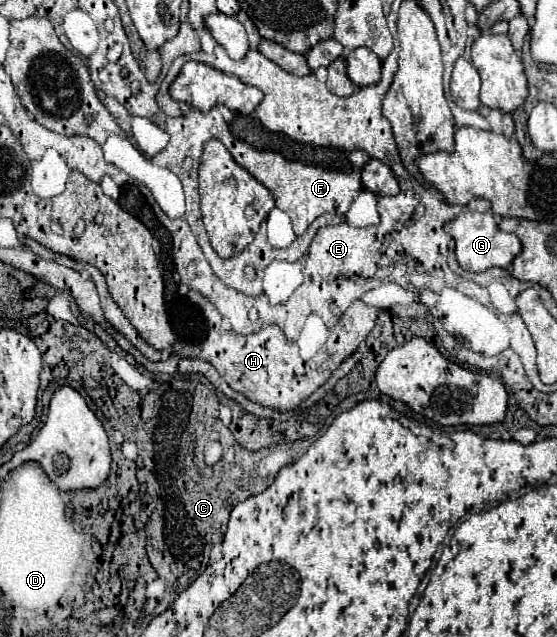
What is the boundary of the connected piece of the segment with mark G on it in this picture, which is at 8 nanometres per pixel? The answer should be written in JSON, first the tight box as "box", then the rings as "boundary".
{"box":[444,199,522,271],"boundary":[[[472,199],[468,205],[462,207],[462,211],[456,215],[456,219],[452,219],[450,223],[444,225],[444,229],[448,231],[448,235],[452,235],[456,247],[456,259],[460,263],[462,269],[466,271],[486,271],[490,267],[508,267],[512,263],[512,259],[520,253],[522,243],[518,241],[518,237],[514,233],[506,233],[500,231],[494,213],[490,209],[490,201],[486,199]]]}

